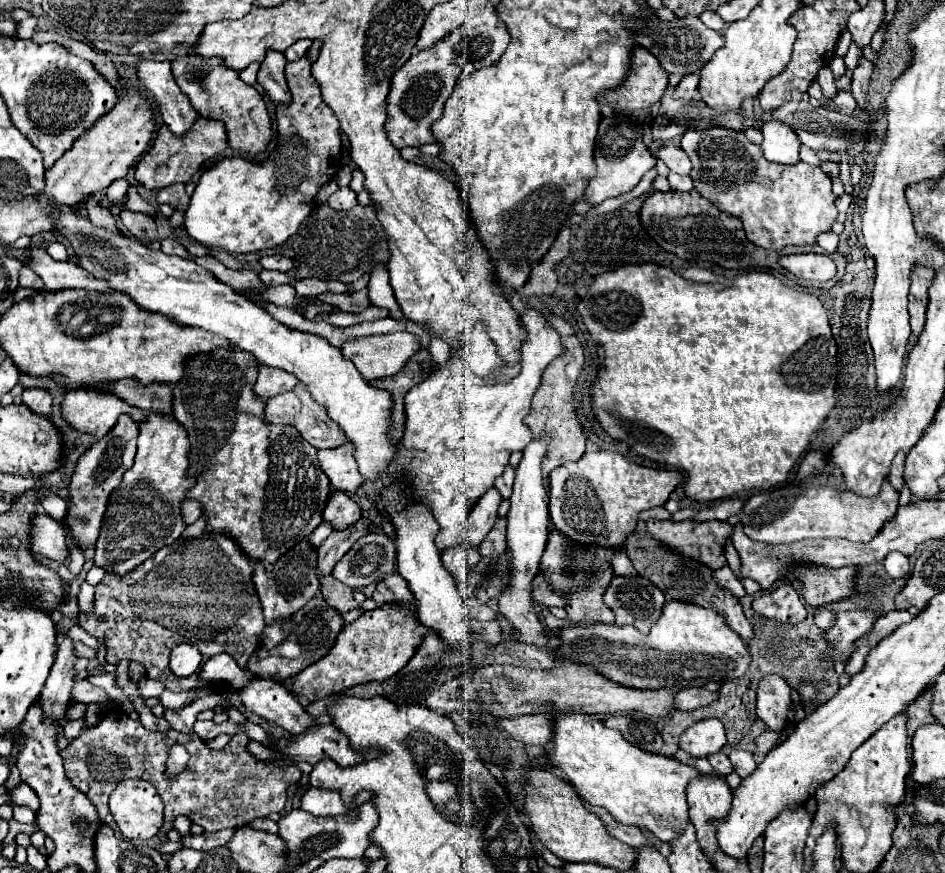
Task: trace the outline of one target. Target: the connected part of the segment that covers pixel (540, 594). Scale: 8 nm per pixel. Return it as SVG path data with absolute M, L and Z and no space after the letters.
M537 574L533 580L533 600L539 602L541 606L565 606L565 596L557 594L547 582L543 574Z

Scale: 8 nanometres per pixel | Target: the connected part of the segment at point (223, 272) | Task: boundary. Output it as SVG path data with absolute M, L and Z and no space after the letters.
M205 256L205 258L191 258L193 262L199 262L201 266L205 266L209 272L213 272L219 280L223 280L227 286L231 286L233 290L241 292L247 288L265 288L259 274L253 270L229 270L225 268L219 260L215 260L213 256Z

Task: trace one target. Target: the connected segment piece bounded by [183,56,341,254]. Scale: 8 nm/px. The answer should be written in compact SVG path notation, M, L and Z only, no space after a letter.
M303 56L297 62L289 62L285 66L285 78L293 100L289 106L277 110L277 132L279 132L277 150L261 164L253 164L243 158L225 158L201 174L201 180L195 188L195 194L191 196L191 204L183 220L185 232L195 242L211 248L223 248L233 254L275 248L287 242L299 230L301 222L309 216L309 212L315 206L315 196L319 188L327 180L333 180L337 176L337 170L341 168L339 120L331 112L331 108L321 100L321 90L315 84L315 78L311 76L311 60Z

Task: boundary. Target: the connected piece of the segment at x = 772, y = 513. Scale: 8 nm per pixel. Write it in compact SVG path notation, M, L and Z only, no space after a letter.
M811 450L801 460L795 480L771 492L757 492L755 496L751 496L741 512L741 524L745 528L745 534L751 540L763 544L793 544L807 538L845 538L851 542L867 542L875 538L879 534L879 528L883 528L887 520L895 518L899 506L899 492L889 484L889 480L883 482L883 488L879 496L875 496L875 500L855 496L853 492L843 492L843 488L831 488L831 484L827 482L827 478L831 476L831 464L827 464L827 460L831 458L823 450Z

